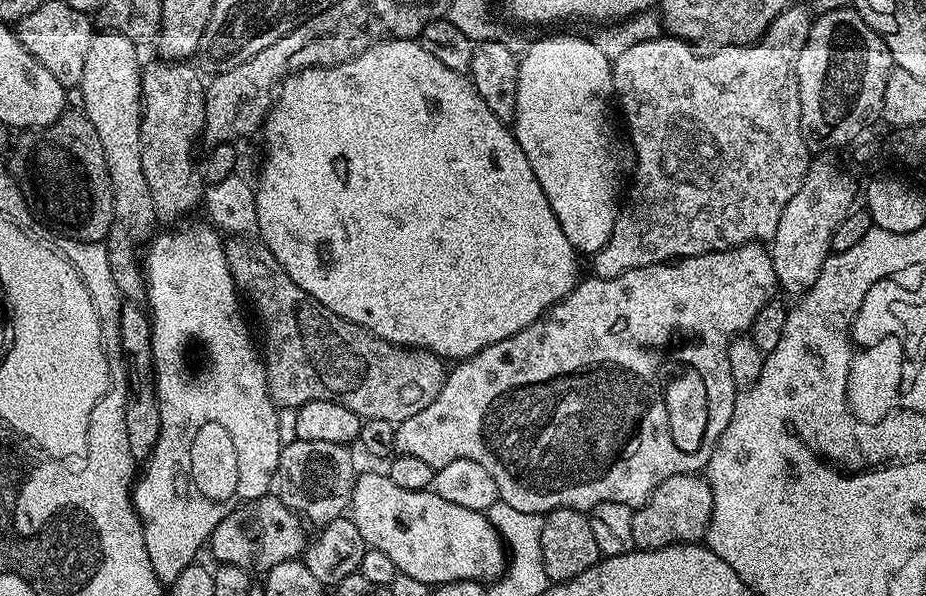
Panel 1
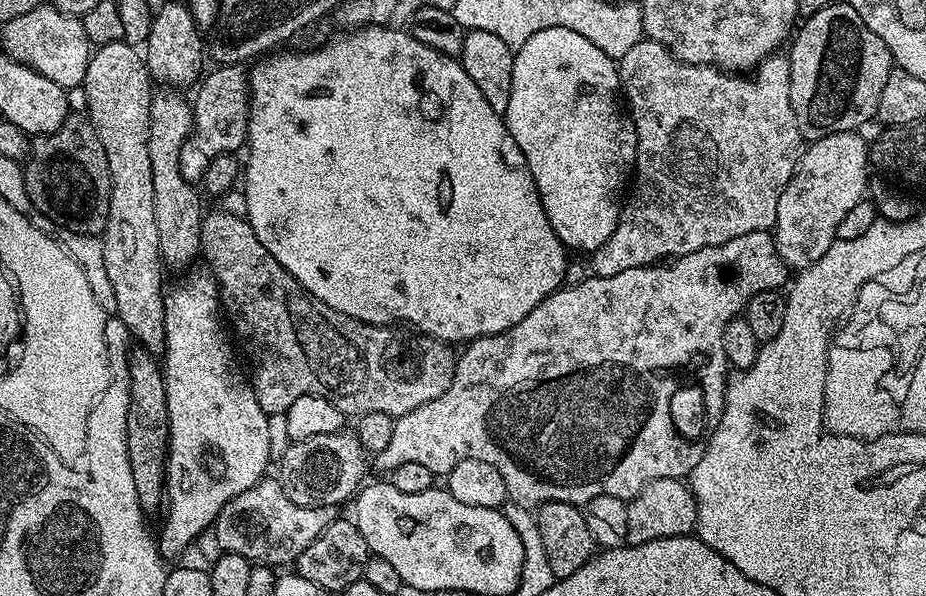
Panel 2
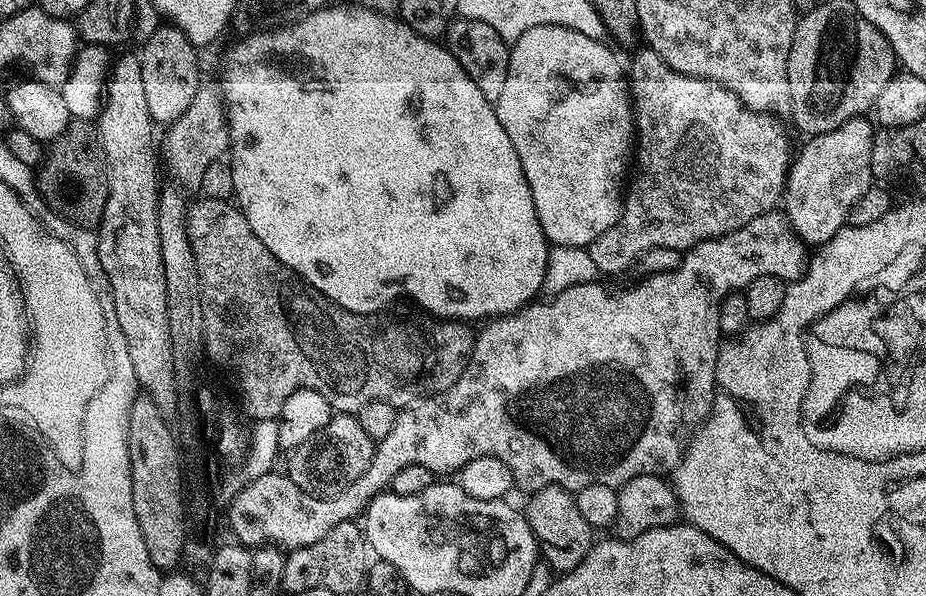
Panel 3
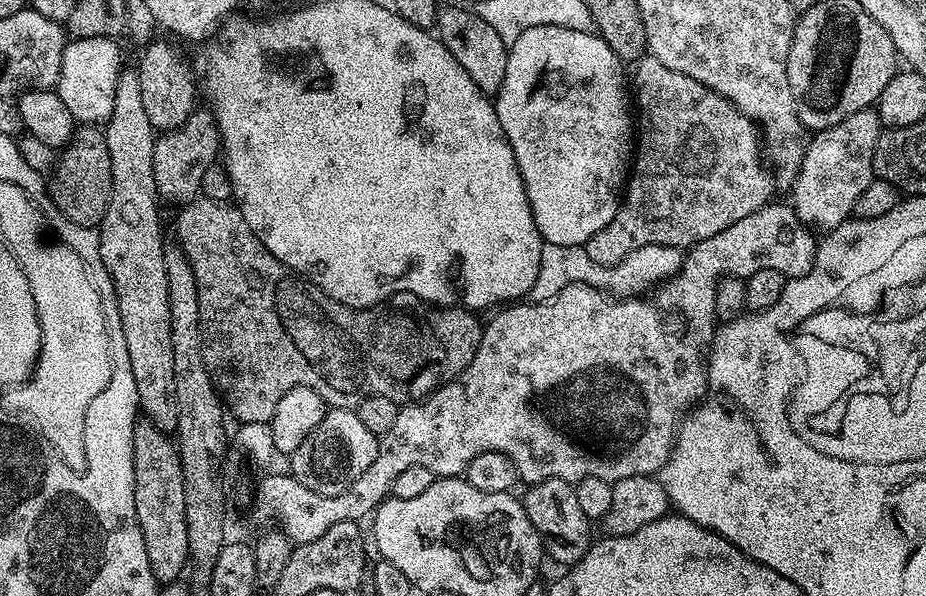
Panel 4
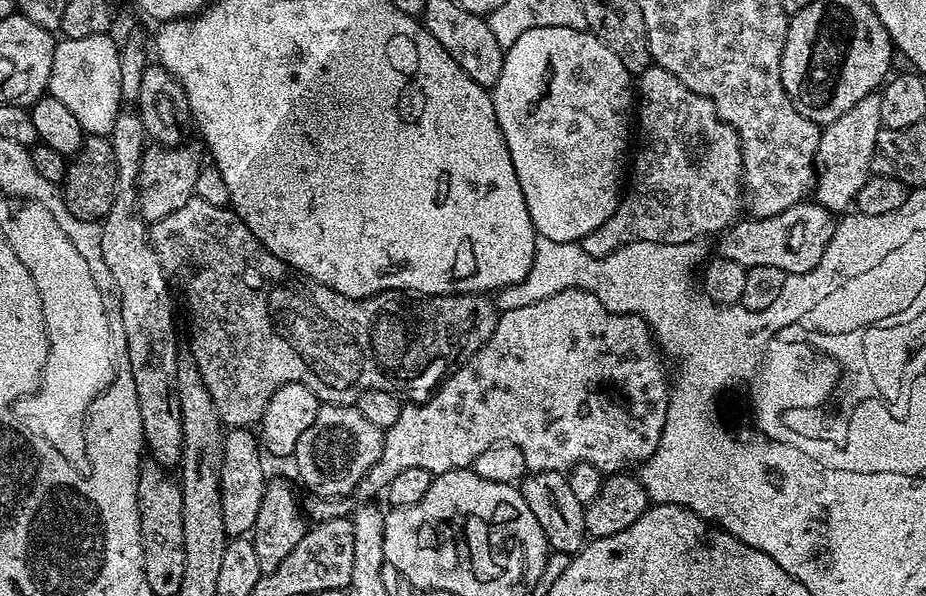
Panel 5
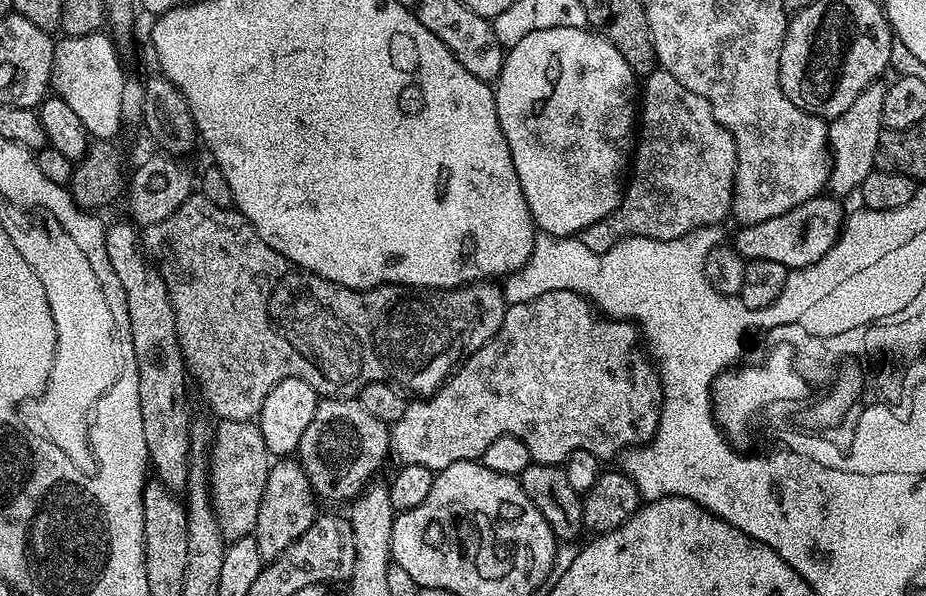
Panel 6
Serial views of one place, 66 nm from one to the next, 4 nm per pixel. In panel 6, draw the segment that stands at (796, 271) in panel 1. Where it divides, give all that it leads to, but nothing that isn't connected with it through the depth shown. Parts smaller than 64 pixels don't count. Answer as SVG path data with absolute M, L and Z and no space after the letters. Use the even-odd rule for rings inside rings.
M877 82L866 86L858 98L854 98L854 106L846 110L846 114L835 117L828 124L828 145L832 157L832 174L830 188L833 193L855 193L860 184L876 168L876 151L878 138L882 131L882 101L886 99L886 87Z

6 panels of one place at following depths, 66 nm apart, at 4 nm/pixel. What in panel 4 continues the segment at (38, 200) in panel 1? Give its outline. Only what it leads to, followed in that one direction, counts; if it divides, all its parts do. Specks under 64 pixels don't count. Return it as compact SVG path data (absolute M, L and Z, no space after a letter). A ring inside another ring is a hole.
M96 126L77 127L72 139L59 153L50 179L46 184L48 195L52 197L54 206L58 206L60 213L70 218L70 222L78 222L78 226L99 229L112 197L110 150L106 146L103 131Z

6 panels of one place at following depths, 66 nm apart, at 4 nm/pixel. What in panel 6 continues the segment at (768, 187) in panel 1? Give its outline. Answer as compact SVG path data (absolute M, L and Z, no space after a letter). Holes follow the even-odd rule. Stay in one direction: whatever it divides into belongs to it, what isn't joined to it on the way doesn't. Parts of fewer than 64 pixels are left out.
M657 70L643 81L642 107L638 112L638 120L640 125L638 143L634 148L634 163L620 205L606 214L606 218L594 222L594 226L586 226L578 233L582 246L587 246L589 250L605 252L627 236L669 240L695 228L720 224L724 219L729 219L736 182L736 143L732 135L714 118L710 102L694 94L694 90L686 90L686 86L682 86L674 74Z

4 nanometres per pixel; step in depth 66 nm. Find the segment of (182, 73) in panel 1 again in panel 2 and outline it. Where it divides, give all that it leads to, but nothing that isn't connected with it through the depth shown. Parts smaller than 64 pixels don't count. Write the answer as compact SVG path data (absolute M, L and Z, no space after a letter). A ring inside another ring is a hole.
M160 90L153 95L148 131L150 171L154 173L154 222L158 222L160 255L169 269L184 268L195 256L197 259L201 255L201 193L193 181L184 177L180 165L182 146L192 132L192 106L180 95L176 90Z

